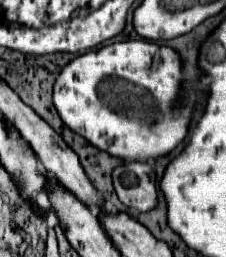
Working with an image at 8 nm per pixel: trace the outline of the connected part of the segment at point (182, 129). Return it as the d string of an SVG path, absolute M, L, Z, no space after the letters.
M148 41L104 45L72 59L54 83L54 107L64 125L94 147L126 159L148 161L170 153L188 133L192 105L174 109L180 83L180 57Z

